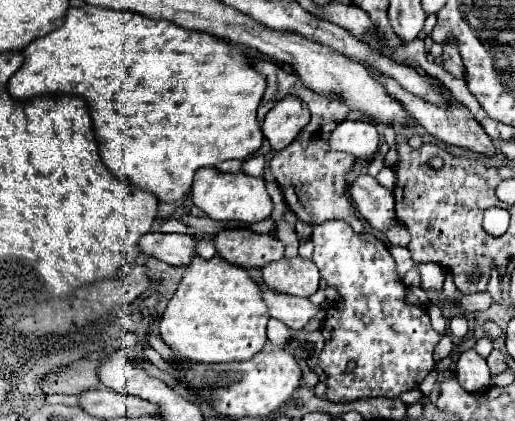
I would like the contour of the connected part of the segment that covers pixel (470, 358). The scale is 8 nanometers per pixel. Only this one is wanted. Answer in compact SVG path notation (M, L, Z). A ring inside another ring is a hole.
M468 350L460 354L456 362L456 376L460 386L466 392L484 392L492 386L490 382L490 372L486 366L486 360L476 354L476 350Z

